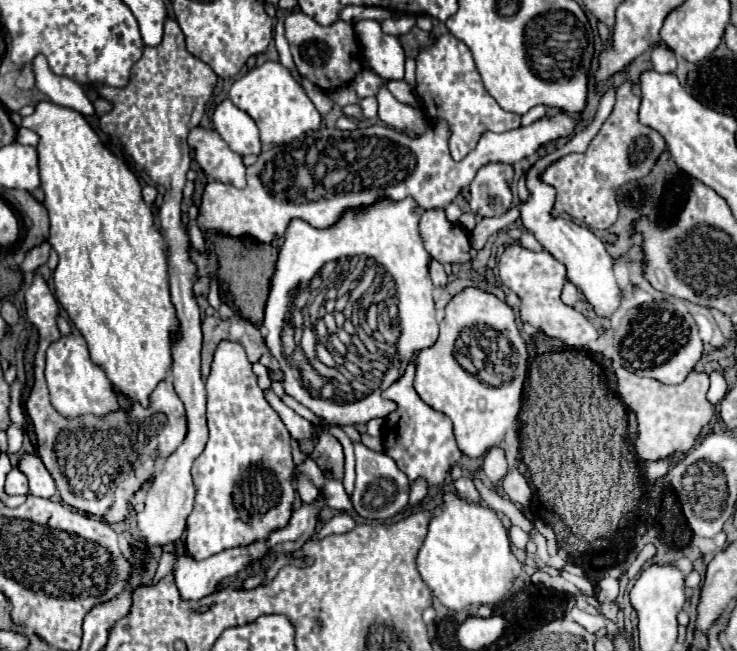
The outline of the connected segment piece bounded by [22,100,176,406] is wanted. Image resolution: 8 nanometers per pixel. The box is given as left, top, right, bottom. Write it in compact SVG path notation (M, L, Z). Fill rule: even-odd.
M40 100L34 106L34 114L22 118L22 126L40 136L36 150L42 190L46 194L44 206L50 214L48 242L60 256L54 270L56 300L84 336L90 358L104 368L114 388L146 406L150 392L166 378L172 366L170 336L176 330L176 316L168 290L164 240L154 226L152 210L142 200L134 172L124 159L114 156L102 144L100 136L80 112Z

